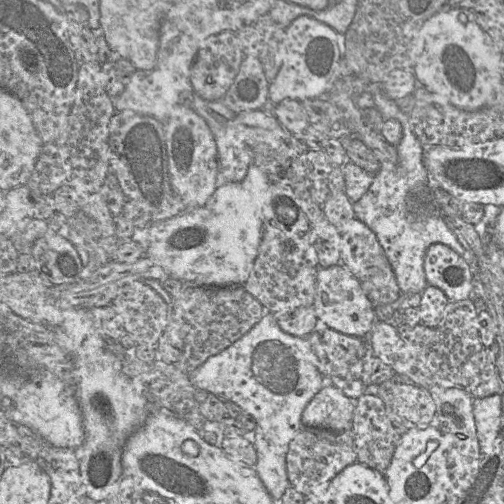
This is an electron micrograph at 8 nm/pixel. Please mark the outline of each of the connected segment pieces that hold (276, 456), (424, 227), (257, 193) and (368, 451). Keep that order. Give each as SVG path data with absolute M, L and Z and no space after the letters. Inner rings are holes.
M265 312L250 331L228 348L209 357L191 373L190 378L197 389L212 393L224 401L233 402L254 417L256 427L251 439L257 451L255 470L273 501L279 503L290 486L286 467L290 442L303 427L301 418L305 407L328 383L317 368L317 360L307 338L283 332L277 324L275 315Z
M380 83L369 85L367 92L372 95L375 107L384 121L397 120L402 126L403 135L396 146L398 162L382 162L367 192L353 203L355 218L366 224L376 235L393 269L401 294L421 293L429 285L424 270L424 259L431 244L445 244L465 260L466 250L446 225L444 218L434 214L415 216L412 200L427 193L433 184L423 161L424 147L411 128L409 115L385 94Z
M251 165L242 181L228 182L217 187L204 206L189 209L163 221L152 222L147 228L145 256L158 260L168 269L171 278L183 283L215 287L243 286L258 255L263 232L262 209L270 184L267 176L257 166Z
M361 395L357 400L352 423L357 461L384 474L390 465L401 435L393 427L383 399L378 395Z

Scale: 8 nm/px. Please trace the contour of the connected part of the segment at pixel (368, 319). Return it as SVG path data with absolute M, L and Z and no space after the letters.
M341 263L318 270L313 307L317 318L325 323L328 328L349 336L366 338L370 334L376 321L375 308L363 292L360 281Z

